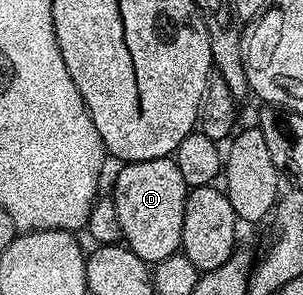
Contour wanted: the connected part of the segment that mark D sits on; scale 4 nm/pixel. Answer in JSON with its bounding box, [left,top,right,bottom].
[113,156,189,266]

